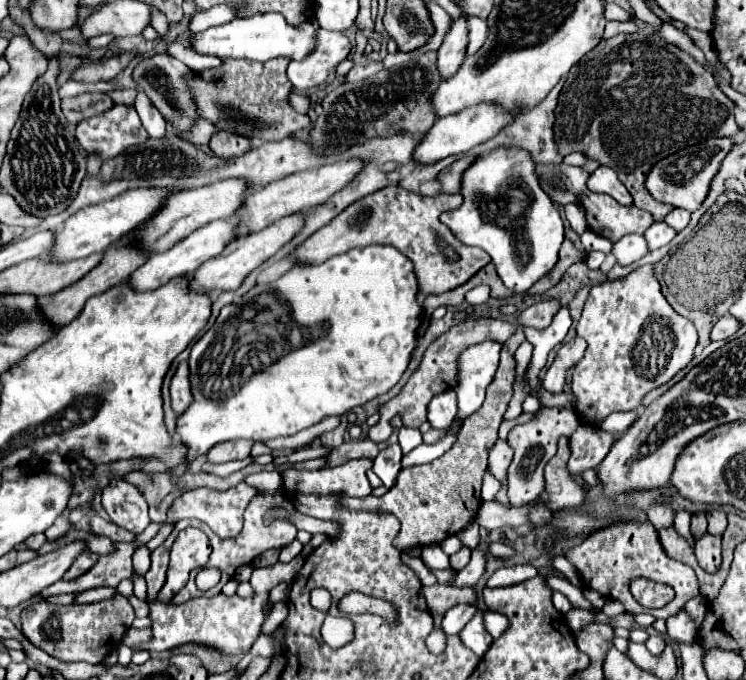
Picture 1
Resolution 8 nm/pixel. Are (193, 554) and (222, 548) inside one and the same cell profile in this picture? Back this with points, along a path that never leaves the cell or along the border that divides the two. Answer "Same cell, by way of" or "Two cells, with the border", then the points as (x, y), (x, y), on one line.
Two cells, with the border (194, 524), (196, 528), (201, 529), (201, 531), (207, 534), (212, 547), (212, 553), (210, 554), (207, 566)

